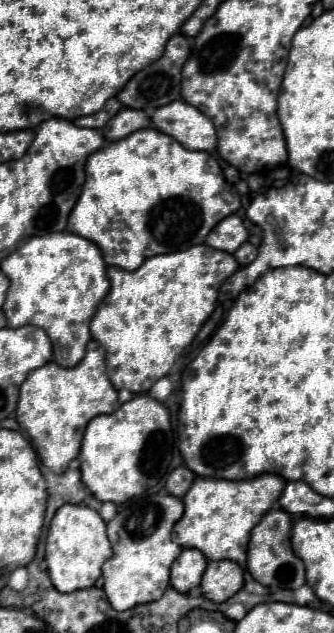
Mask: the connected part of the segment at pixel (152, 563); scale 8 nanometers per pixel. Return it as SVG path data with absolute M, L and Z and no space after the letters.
M157 493L127 501L119 507L115 519L107 523L107 535L115 555L103 565L103 589L115 609L127 611L135 605L157 601L165 593L171 563L181 553L181 547L171 541L171 529L181 519L183 511L185 505L179 497Z

